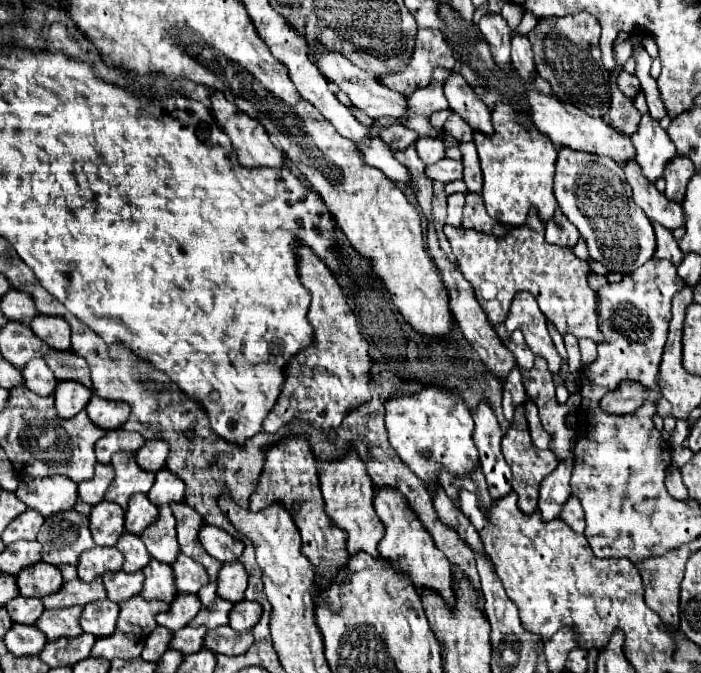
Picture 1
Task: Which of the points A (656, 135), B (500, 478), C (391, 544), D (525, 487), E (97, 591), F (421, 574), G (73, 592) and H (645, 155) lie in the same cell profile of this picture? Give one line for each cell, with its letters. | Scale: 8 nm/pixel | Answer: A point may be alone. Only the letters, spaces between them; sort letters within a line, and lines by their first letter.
A H
B
C F
D
E G

